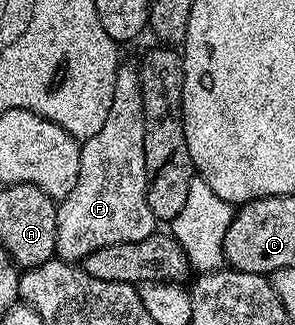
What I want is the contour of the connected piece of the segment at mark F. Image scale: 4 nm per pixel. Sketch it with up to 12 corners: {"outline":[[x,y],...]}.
{"outline":[[118,66],[103,129],[57,208],[57,255],[158,230],[147,205],[143,85]]}

